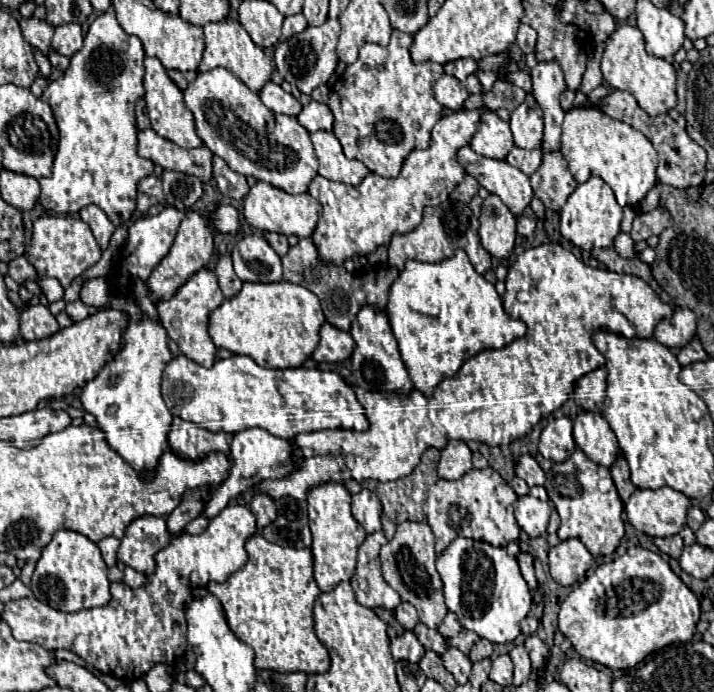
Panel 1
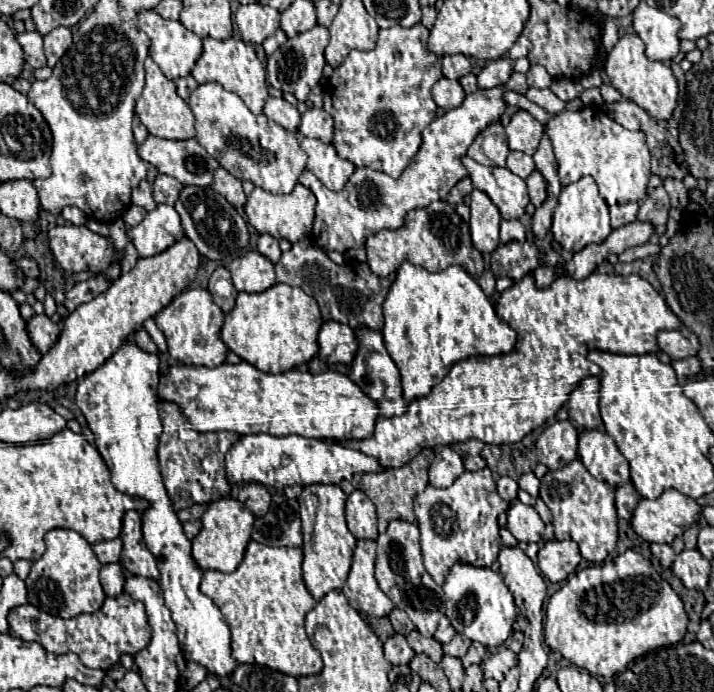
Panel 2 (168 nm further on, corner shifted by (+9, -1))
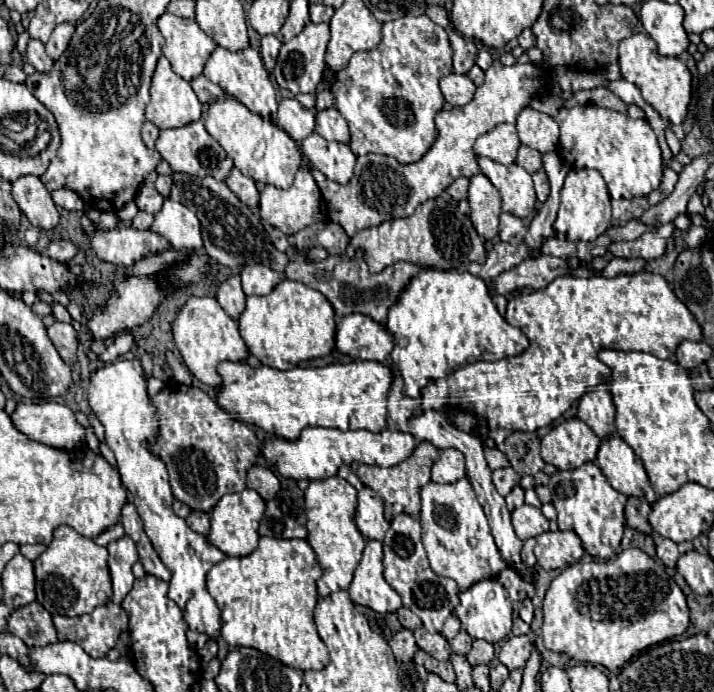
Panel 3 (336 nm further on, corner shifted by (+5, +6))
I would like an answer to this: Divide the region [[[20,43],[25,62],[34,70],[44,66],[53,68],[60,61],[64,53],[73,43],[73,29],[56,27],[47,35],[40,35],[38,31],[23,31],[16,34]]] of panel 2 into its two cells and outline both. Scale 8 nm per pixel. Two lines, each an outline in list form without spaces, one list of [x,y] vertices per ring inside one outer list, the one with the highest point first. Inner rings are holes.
[[[56,27],[43,36],[44,54],[47,66],[53,68],[60,61],[64,53],[73,43],[73,29],[69,27]]]
[[[23,31],[16,34],[18,43],[20,43],[25,62],[34,70],[47,66],[47,59],[44,54],[43,36],[38,31]]]

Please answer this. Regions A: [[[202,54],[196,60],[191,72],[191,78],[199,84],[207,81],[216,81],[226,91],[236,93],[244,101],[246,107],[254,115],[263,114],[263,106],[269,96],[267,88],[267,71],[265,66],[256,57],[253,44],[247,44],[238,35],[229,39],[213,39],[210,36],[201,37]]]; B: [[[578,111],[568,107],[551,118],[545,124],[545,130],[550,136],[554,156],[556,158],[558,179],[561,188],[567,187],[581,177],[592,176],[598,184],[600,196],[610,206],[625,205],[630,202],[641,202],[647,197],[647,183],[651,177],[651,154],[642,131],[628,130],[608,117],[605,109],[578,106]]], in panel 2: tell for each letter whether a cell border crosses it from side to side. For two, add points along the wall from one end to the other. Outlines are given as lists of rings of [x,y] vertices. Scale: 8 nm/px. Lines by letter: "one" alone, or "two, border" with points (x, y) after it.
A: one
B: one

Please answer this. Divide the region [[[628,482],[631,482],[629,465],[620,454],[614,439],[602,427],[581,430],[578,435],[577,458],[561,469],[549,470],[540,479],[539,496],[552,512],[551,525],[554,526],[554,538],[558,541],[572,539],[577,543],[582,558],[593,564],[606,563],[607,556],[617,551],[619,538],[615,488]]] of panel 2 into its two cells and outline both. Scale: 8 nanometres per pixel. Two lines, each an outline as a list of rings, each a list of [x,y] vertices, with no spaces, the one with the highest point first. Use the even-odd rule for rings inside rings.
[[[602,427],[579,432],[577,458],[593,477],[612,488],[631,482],[626,459]]]
[[[576,458],[561,469],[549,470],[540,479],[539,496],[552,512],[554,538],[572,539],[578,545],[581,557],[593,564],[606,563],[607,556],[617,551],[619,538],[615,488],[593,477]]]

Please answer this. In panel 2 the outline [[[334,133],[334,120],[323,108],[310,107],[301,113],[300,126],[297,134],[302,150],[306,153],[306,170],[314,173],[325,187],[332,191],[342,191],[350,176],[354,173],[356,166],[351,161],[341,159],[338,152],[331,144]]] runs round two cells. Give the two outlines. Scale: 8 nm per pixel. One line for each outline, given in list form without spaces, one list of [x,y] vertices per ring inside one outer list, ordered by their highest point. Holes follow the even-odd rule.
[[[310,107],[301,113],[298,136],[321,139],[324,143],[331,143],[334,133],[334,120],[323,108]]]
[[[299,136],[299,143],[307,156],[306,170],[314,173],[328,189],[342,191],[356,166],[341,159],[331,143],[304,136]]]

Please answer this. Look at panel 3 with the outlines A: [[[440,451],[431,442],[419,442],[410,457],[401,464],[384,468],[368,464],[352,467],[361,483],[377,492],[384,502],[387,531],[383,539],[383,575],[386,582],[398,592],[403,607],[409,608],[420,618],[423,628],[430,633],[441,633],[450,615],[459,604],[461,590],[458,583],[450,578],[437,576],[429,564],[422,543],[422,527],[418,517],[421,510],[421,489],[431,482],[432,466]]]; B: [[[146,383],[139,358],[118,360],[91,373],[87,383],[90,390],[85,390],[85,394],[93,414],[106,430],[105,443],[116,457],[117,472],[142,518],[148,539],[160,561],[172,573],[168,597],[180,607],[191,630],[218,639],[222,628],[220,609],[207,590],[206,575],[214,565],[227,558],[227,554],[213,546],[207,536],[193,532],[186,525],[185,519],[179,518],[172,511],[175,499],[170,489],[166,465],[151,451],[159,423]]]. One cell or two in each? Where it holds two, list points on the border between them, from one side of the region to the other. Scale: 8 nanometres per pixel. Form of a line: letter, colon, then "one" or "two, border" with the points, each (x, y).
A: two, border (417, 518), (407, 513), (398, 513), (388, 522)
B: one

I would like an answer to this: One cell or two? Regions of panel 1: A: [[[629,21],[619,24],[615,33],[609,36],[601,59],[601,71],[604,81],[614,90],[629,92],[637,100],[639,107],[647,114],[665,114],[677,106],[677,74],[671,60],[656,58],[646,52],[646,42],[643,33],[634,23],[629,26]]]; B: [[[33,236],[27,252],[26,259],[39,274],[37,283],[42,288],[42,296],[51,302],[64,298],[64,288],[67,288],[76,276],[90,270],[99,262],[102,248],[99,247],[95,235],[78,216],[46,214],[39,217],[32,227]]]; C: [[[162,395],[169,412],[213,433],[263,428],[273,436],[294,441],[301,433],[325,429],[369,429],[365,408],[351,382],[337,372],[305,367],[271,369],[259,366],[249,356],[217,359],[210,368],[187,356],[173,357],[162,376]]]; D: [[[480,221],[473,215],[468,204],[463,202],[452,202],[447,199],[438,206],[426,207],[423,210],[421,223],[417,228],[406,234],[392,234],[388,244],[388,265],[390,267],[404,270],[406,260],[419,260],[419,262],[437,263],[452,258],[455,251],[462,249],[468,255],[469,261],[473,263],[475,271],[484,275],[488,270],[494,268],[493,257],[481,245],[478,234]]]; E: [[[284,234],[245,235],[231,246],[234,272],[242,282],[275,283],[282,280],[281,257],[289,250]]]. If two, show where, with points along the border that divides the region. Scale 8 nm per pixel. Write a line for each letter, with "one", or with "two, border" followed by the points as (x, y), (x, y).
A: one
B: two, border (39, 277), (52, 276), (63, 288)
C: one
D: one
E: two, border (263, 234), (264, 239), (280, 257)

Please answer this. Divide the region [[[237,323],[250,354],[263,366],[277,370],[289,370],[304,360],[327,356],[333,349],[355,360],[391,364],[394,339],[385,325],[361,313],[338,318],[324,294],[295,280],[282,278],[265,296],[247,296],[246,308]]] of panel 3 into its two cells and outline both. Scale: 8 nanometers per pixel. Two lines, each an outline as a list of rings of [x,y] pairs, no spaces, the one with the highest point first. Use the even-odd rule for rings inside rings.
[[[282,278],[280,283],[272,289],[272,292],[265,294],[265,296],[247,296],[246,308],[237,323],[240,336],[248,346],[250,354],[258,358],[263,366],[283,371],[297,367],[299,362],[304,360],[310,361],[330,354],[335,349],[337,319],[332,303],[324,294],[302,284],[302,282]]]
[[[353,313],[337,319],[335,349],[344,355],[391,364],[393,348],[393,334],[371,316]]]

